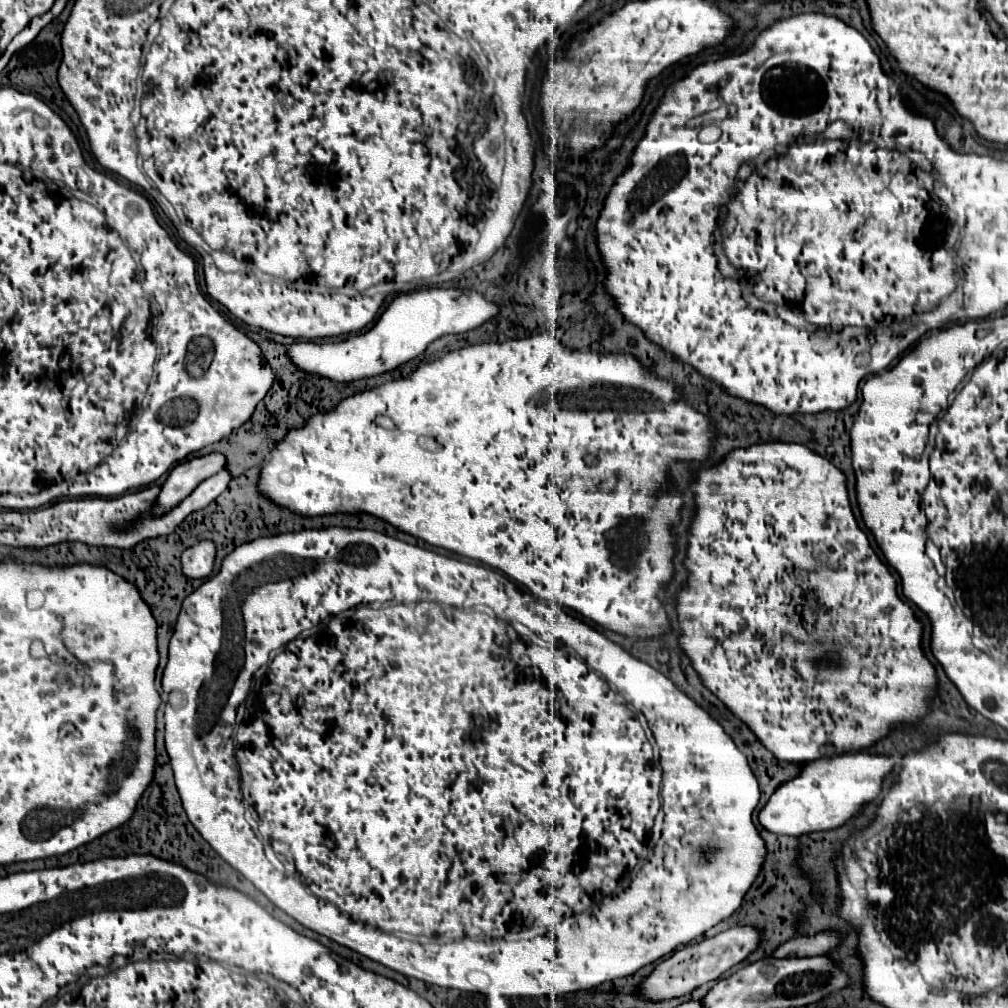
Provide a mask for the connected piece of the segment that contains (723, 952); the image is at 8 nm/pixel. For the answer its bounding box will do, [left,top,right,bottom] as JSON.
[641,924,761,1002]

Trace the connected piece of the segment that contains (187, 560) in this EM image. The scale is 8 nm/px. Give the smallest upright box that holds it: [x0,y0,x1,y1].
[183,540,215,578]

